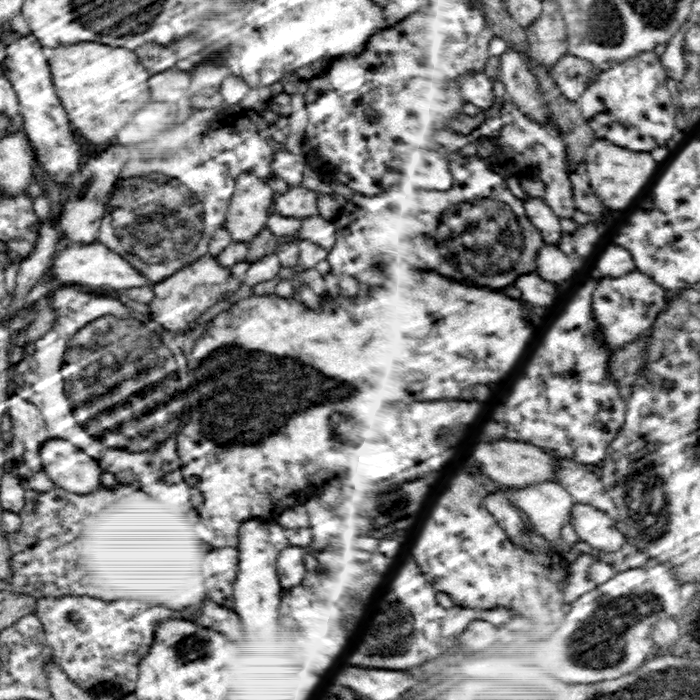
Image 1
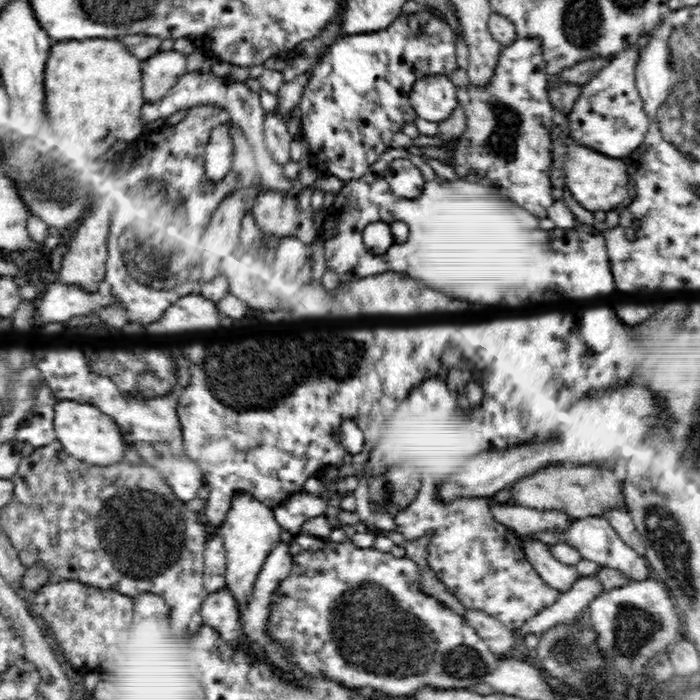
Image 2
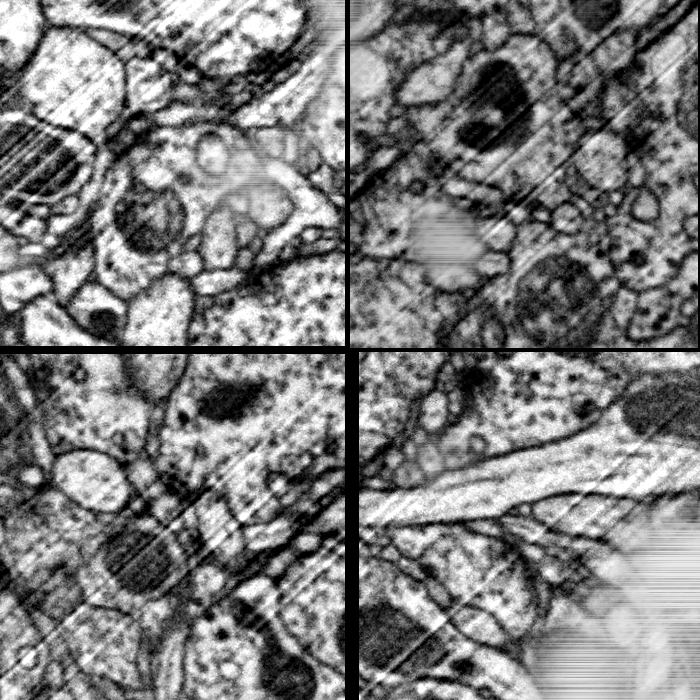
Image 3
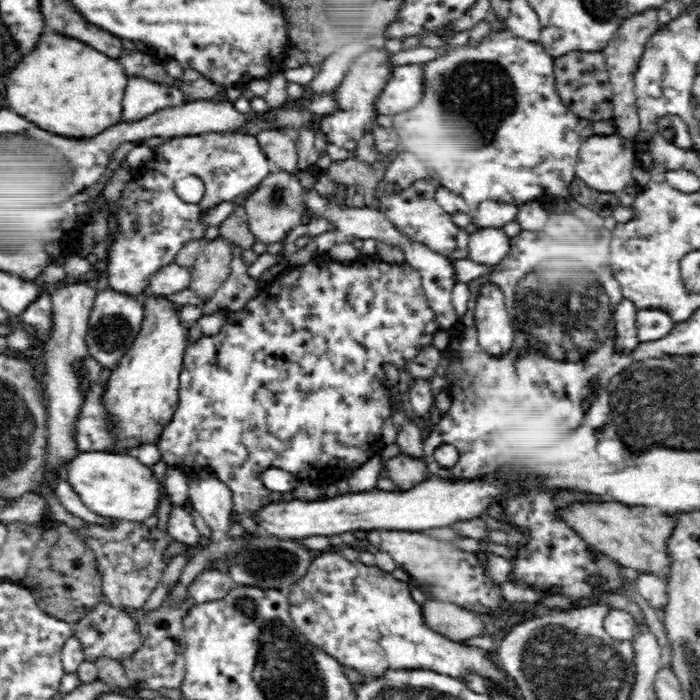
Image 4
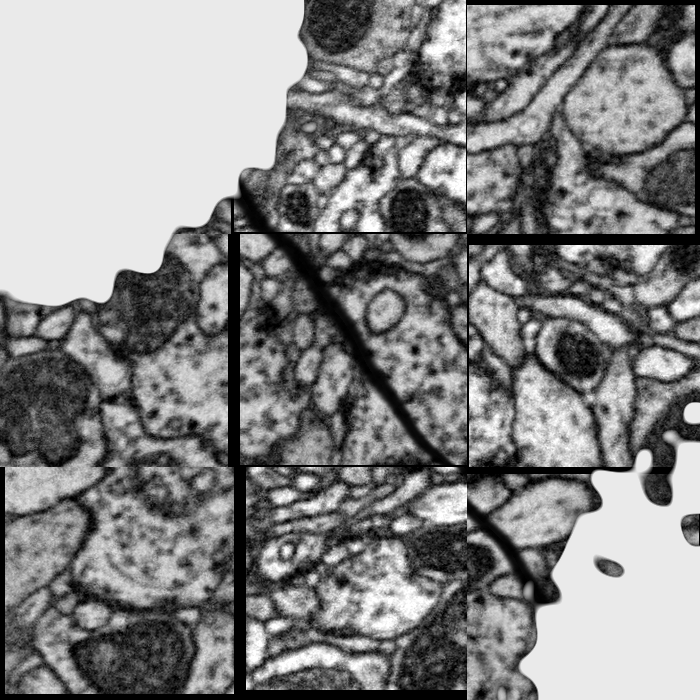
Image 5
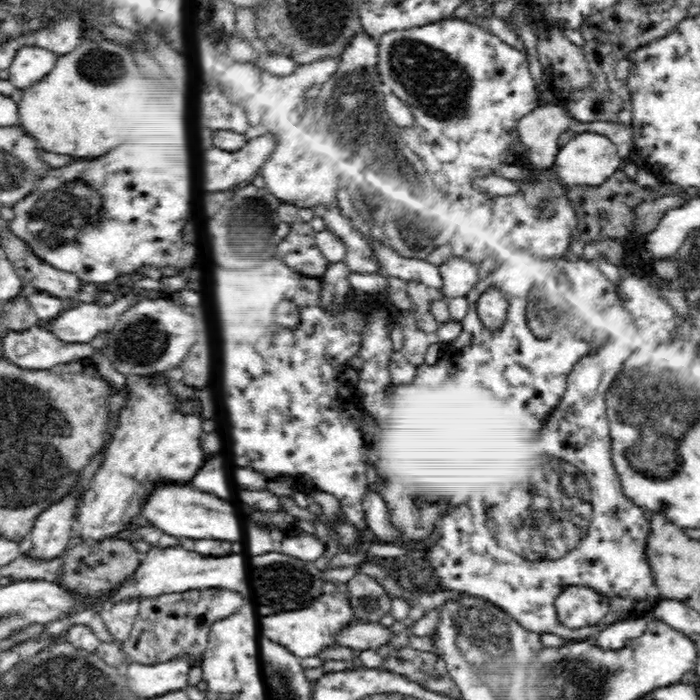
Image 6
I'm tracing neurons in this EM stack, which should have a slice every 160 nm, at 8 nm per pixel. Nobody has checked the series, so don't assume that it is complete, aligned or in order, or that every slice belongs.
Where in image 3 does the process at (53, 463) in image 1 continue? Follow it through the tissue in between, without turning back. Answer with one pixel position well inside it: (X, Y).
(97, 482)

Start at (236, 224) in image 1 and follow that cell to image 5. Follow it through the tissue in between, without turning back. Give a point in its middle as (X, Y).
(494, 314)

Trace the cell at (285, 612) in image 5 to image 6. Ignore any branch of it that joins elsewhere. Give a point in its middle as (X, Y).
(356, 637)

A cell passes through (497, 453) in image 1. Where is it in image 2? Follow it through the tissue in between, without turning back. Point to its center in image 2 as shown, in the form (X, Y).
(583, 493)

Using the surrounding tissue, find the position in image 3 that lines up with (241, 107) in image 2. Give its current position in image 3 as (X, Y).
(230, 114)

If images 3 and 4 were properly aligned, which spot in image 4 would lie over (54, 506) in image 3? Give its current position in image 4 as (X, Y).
(59, 502)

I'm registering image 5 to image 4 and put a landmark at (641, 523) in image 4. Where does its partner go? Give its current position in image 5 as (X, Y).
(68, 513)

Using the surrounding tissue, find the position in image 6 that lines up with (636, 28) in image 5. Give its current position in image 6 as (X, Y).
(79, 21)

